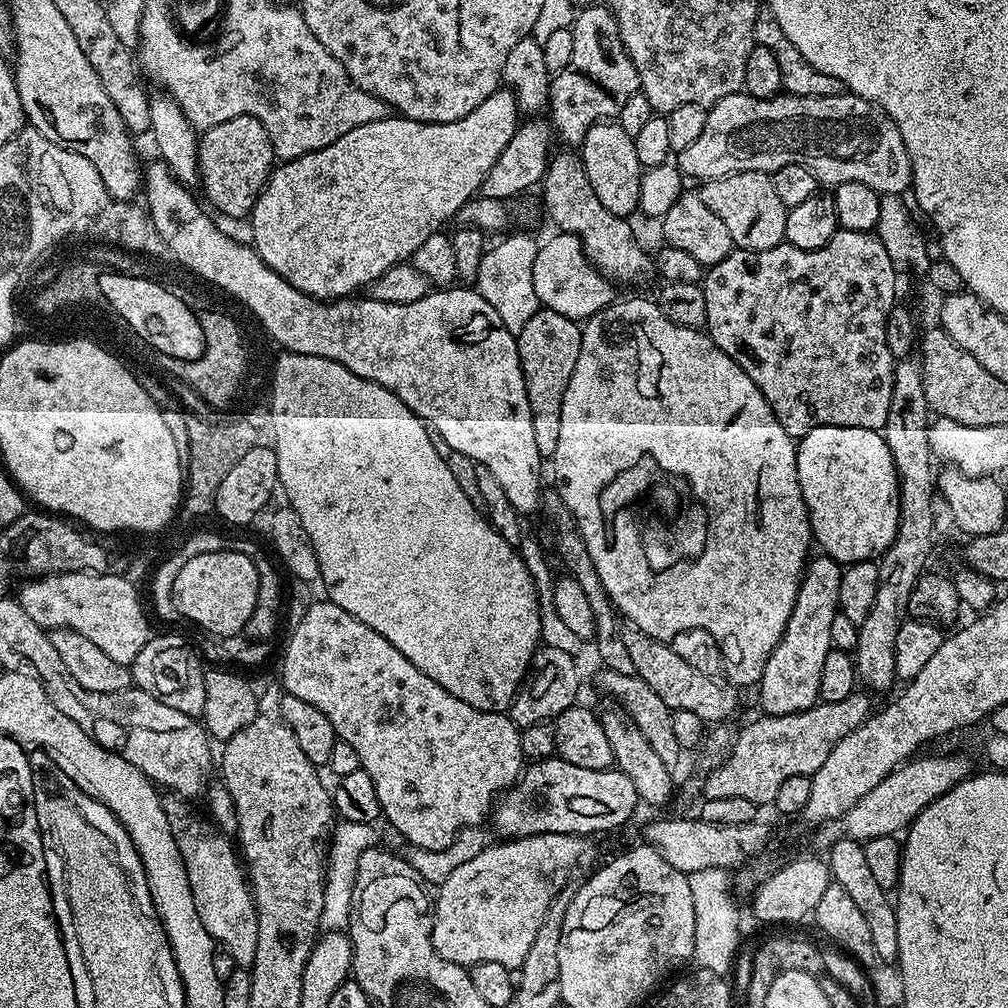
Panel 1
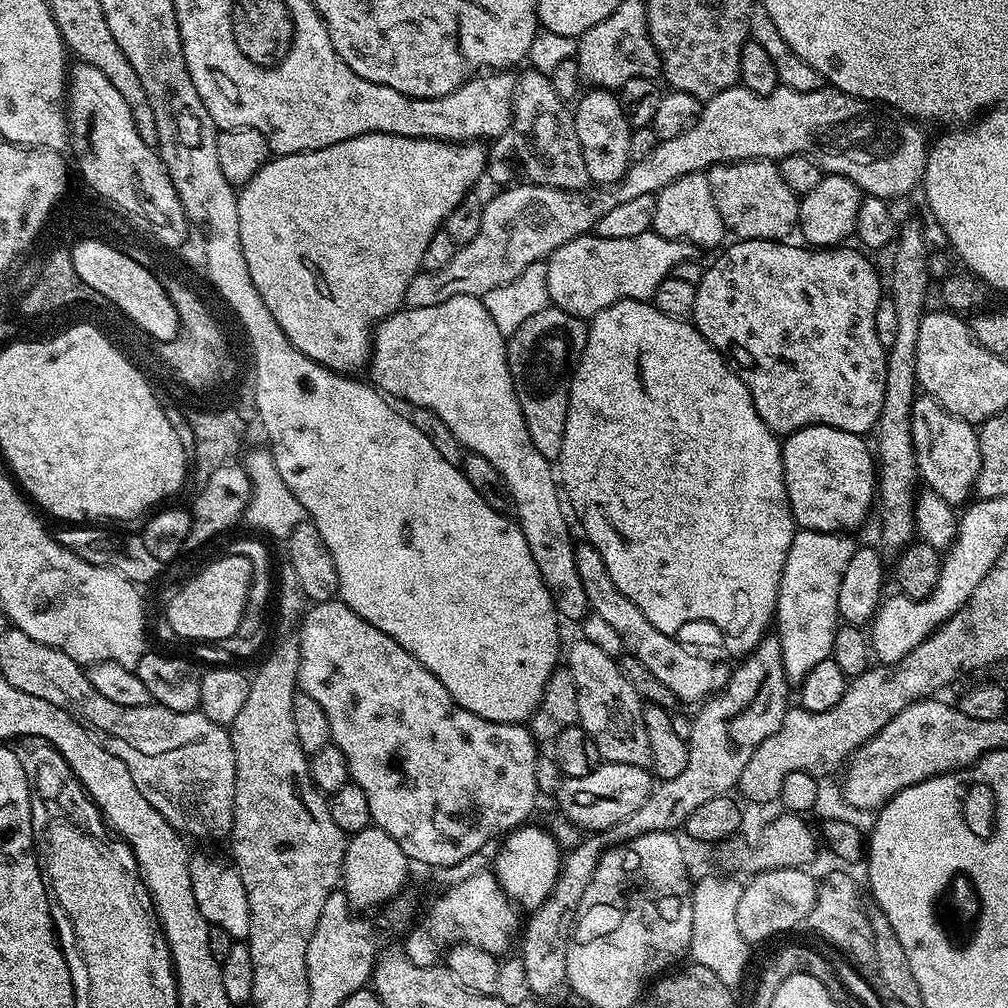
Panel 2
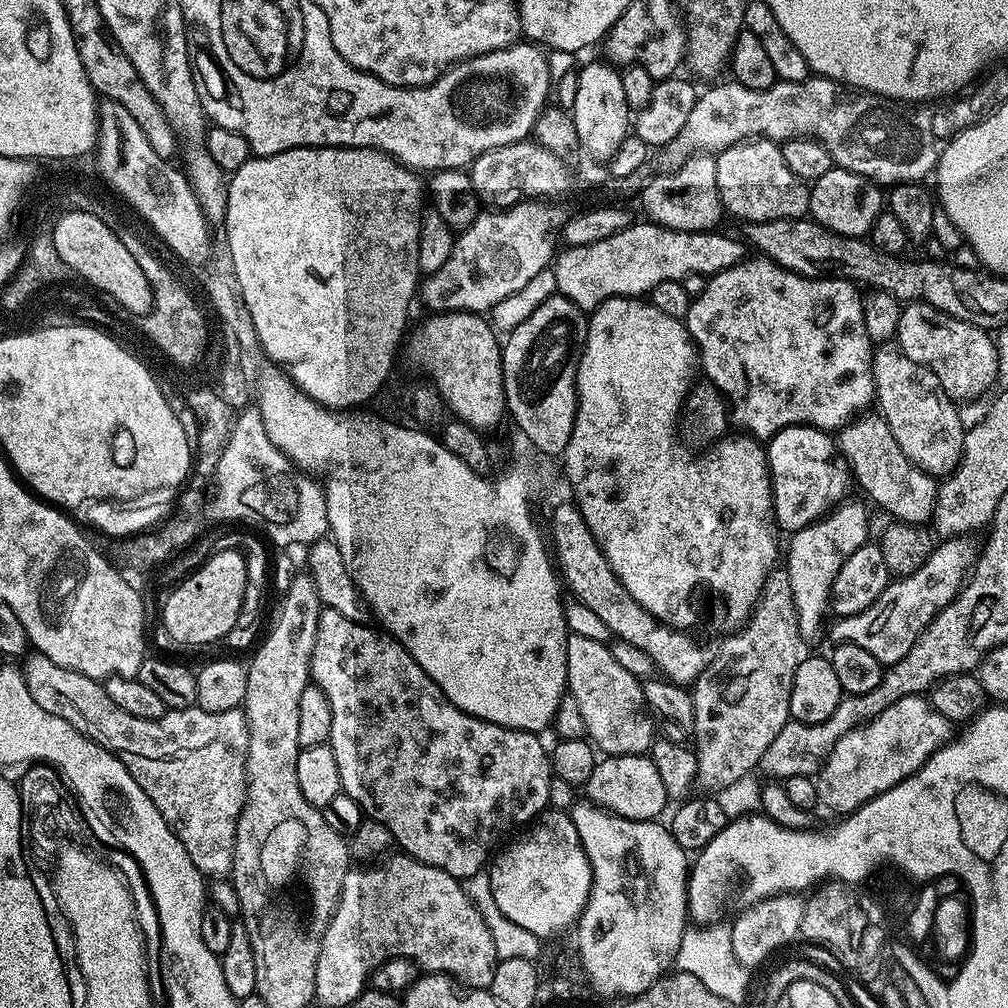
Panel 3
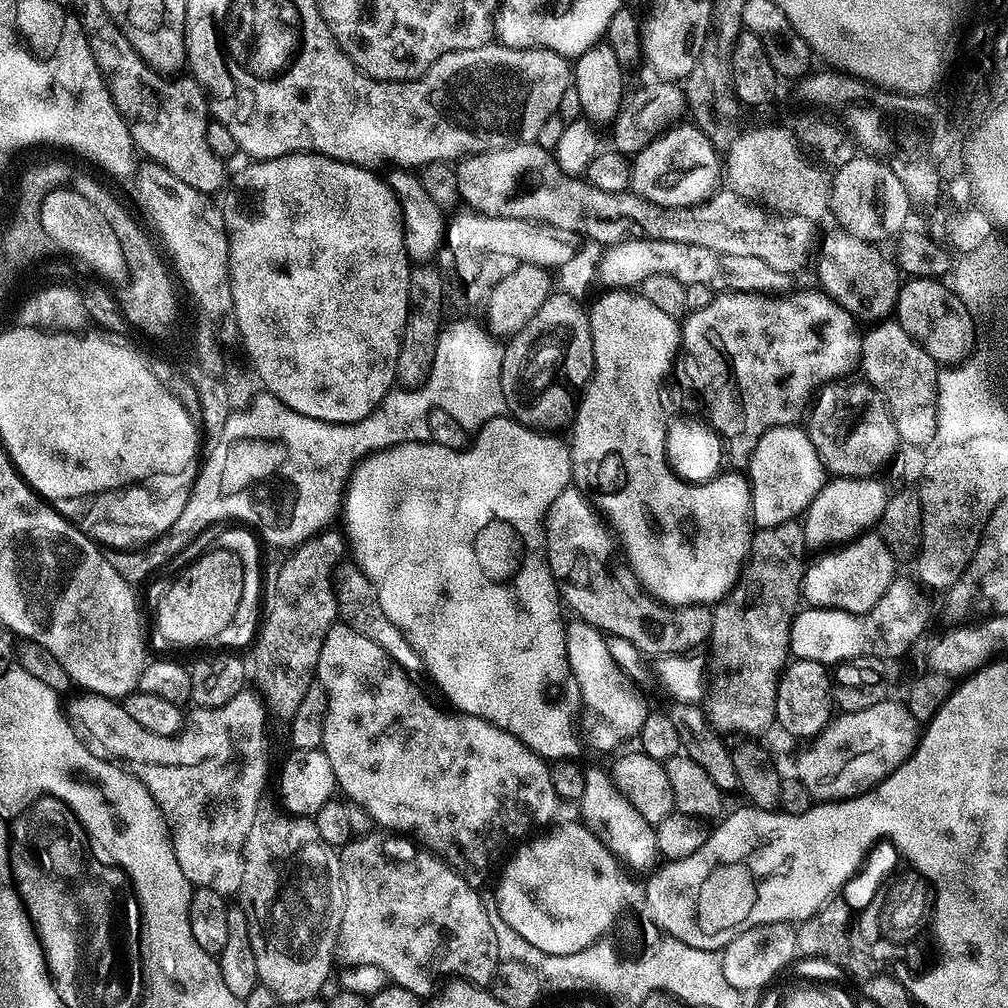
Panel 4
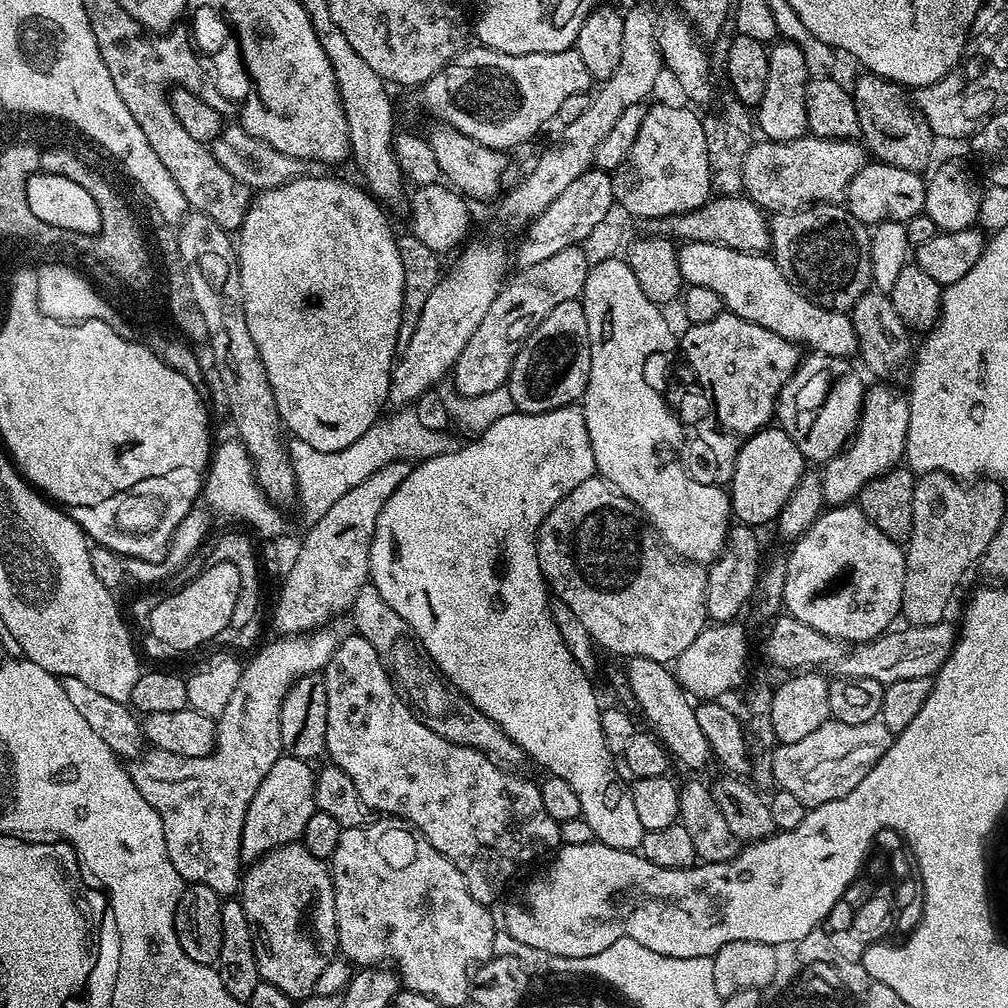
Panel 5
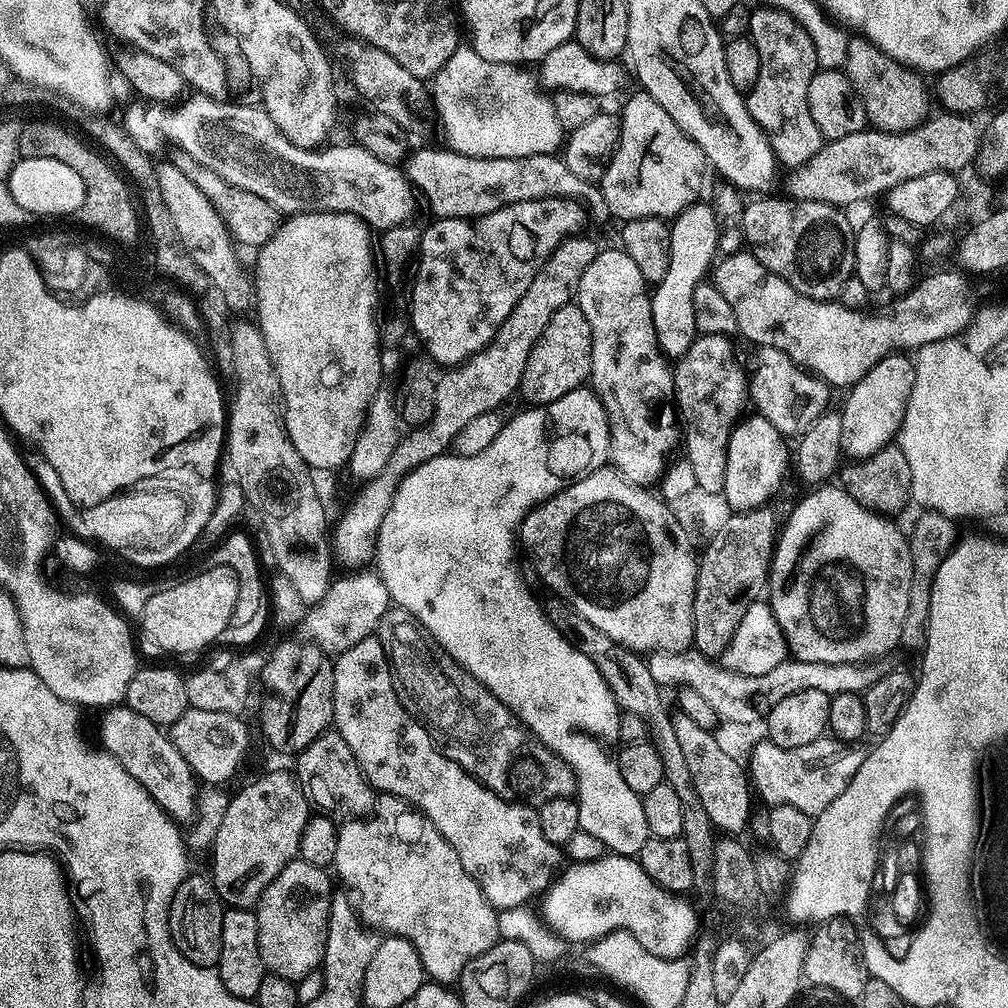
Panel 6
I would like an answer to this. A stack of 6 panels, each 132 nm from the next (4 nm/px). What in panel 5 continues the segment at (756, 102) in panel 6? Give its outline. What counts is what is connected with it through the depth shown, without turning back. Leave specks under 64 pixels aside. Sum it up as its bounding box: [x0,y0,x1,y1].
[755,38,810,140]

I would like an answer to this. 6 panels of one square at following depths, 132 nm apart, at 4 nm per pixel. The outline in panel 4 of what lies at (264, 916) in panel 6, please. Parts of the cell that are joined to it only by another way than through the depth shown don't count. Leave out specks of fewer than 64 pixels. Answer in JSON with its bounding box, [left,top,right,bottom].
[238,815,344,1006]

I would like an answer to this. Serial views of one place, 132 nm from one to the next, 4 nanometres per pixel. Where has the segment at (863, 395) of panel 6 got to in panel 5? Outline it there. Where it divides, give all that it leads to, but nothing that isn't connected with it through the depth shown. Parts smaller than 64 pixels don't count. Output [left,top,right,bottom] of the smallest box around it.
[820,382,910,506]

